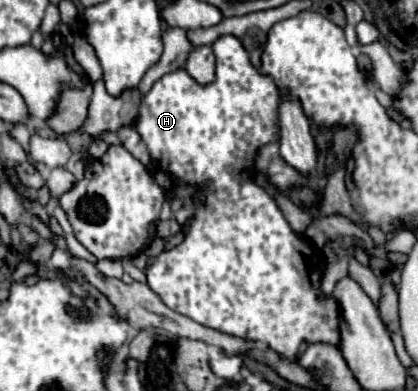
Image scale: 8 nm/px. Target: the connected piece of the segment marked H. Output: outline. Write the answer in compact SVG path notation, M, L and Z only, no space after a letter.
M220 36L212 48L216 54L214 82L202 86L184 68L168 72L142 98L134 120L134 128L150 156L168 164L170 174L178 182L200 186L200 192L194 198L196 210L184 230L184 240L170 252L156 256L154 264L146 270L148 286L168 308L194 322L242 340L262 342L290 360L296 358L302 342L328 342L340 346L338 302L332 296L322 296L320 290L322 272L326 268L324 254L318 254L318 250L314 254L310 240L306 242L304 236L298 236L290 228L276 200L248 178L260 144L270 144L276 136L278 86L270 76L252 66L248 52L236 36Z

